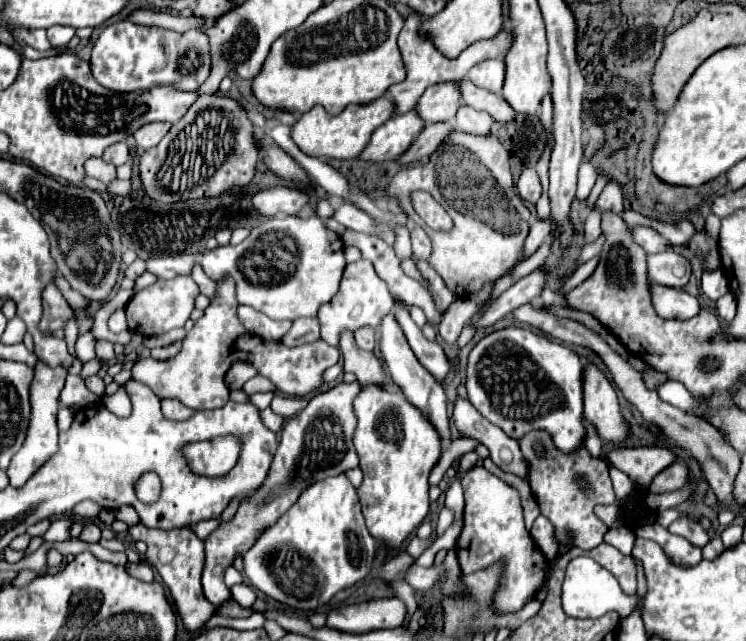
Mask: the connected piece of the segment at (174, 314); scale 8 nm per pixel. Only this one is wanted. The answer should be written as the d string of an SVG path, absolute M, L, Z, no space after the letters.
M177 275L171 281L157 281L153 285L145 287L143 291L135 293L125 307L129 331L143 335L143 337L153 337L153 335L163 335L171 329L183 327L187 323L187 319L191 317L197 295L199 295L199 287L191 279L191 275Z

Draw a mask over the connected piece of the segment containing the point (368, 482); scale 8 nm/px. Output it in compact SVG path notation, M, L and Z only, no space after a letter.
M367 385L355 399L355 447L359 451L359 467L365 475L357 493L369 533L389 549L397 549L425 519L429 511L427 477L443 453L443 439L439 439L441 435L433 423L407 401L397 385L393 387Z

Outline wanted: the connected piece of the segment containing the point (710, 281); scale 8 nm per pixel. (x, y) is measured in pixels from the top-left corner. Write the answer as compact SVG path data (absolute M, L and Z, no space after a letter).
M723 269L703 271L701 291L703 291L709 299L717 301L721 295L727 293L727 289L729 289L729 287L727 287L727 279L725 279L725 275L723 275Z

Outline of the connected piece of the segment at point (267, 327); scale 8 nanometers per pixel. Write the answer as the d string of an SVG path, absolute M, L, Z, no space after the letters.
M239 305L237 313L241 323L245 321L245 329L249 333L259 335L263 339L271 339L271 341L281 341L283 335L293 325L293 321L273 321L267 315L263 315L257 309L247 305Z

